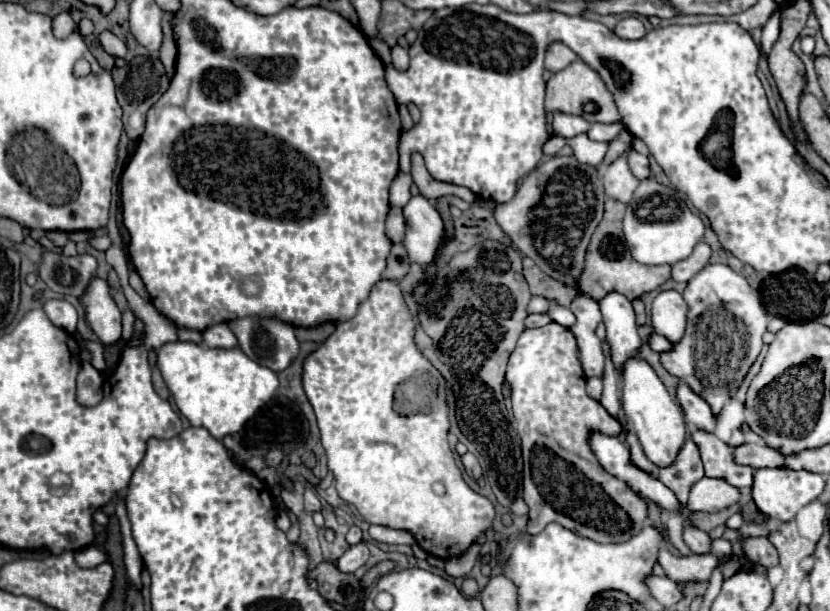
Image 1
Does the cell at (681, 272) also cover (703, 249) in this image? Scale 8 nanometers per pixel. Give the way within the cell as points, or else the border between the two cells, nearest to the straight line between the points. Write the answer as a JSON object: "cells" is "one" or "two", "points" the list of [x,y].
{"cells":"one","points":[[683,274]]}

